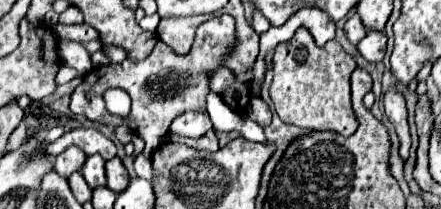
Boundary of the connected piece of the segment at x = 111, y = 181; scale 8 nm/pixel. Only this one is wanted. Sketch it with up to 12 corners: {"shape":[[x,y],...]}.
{"shape":[[118,157],[106,163],[106,187],[124,191],[130,177]]}

